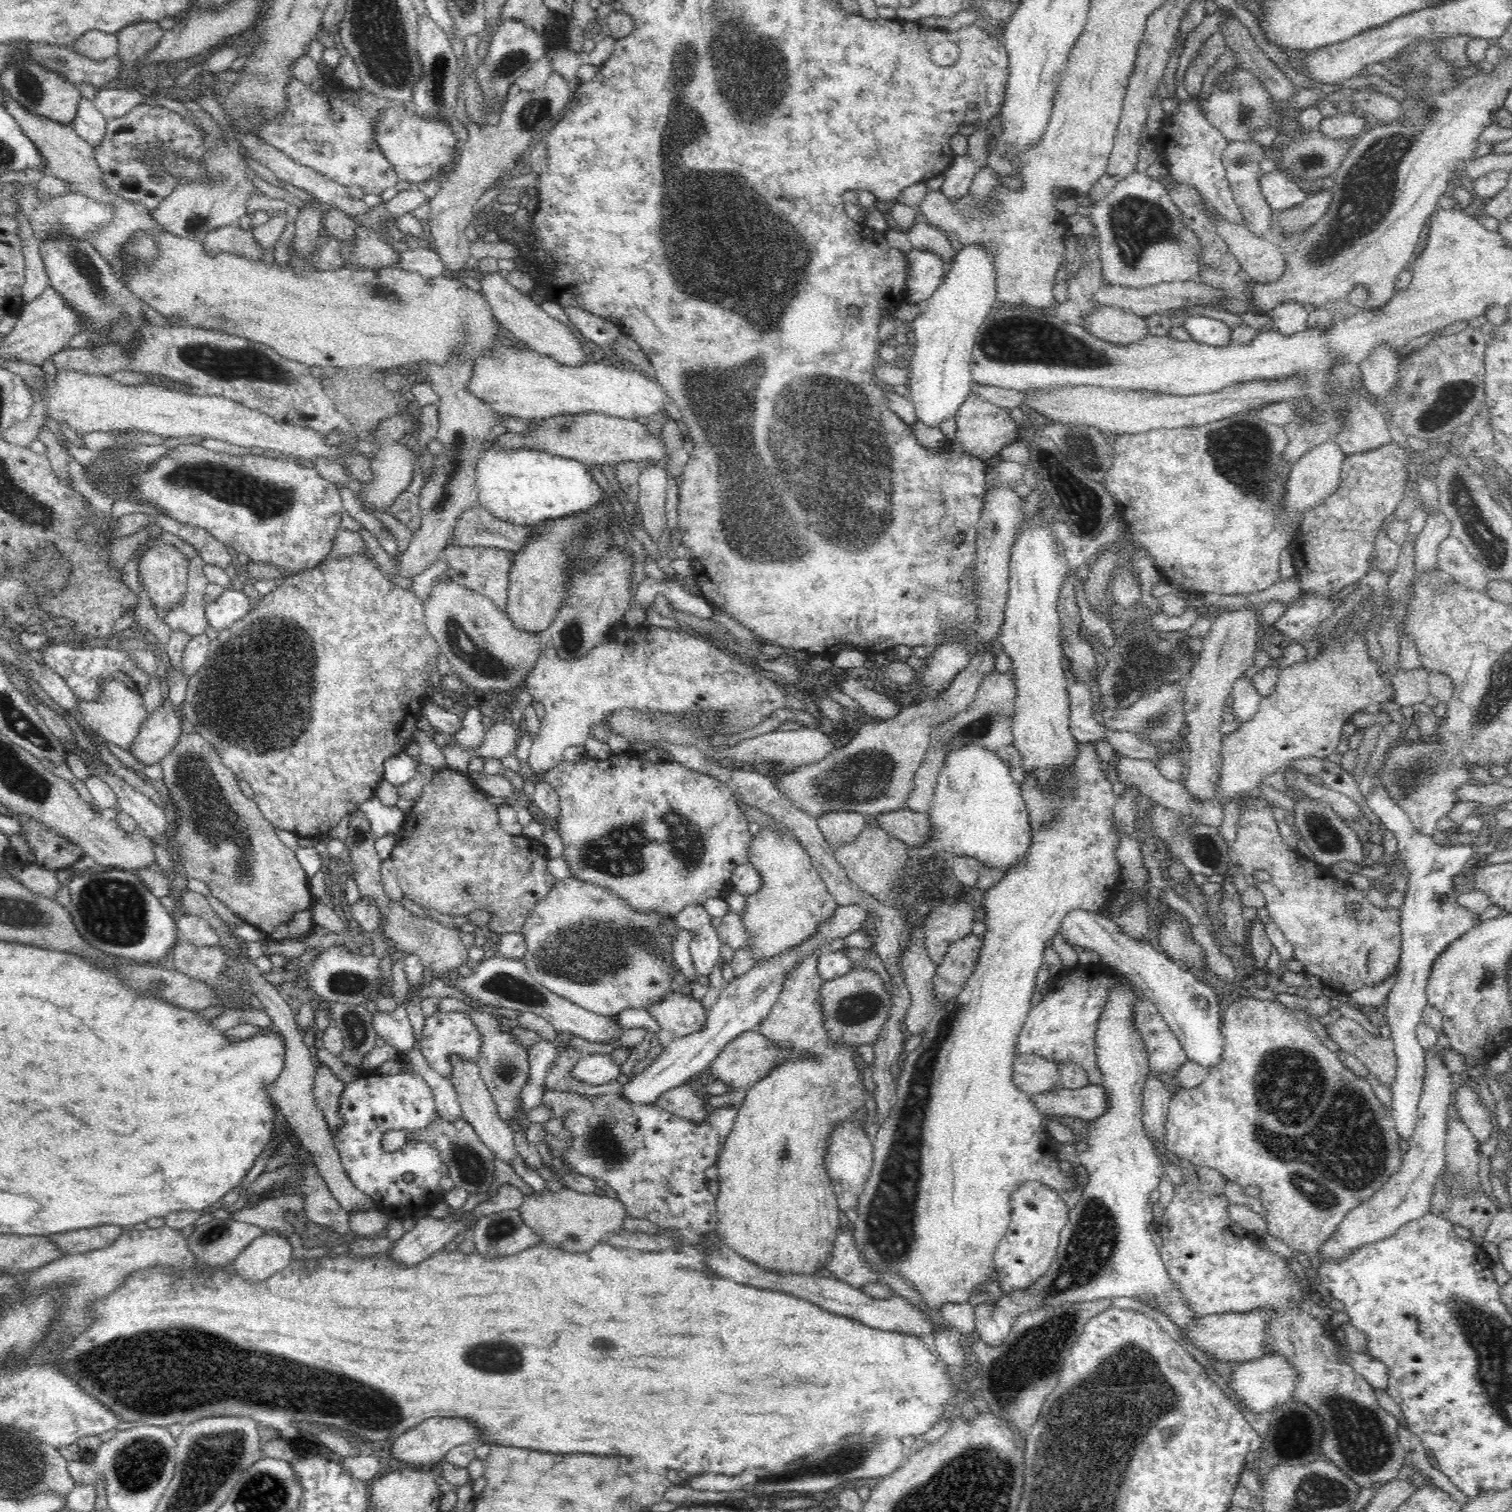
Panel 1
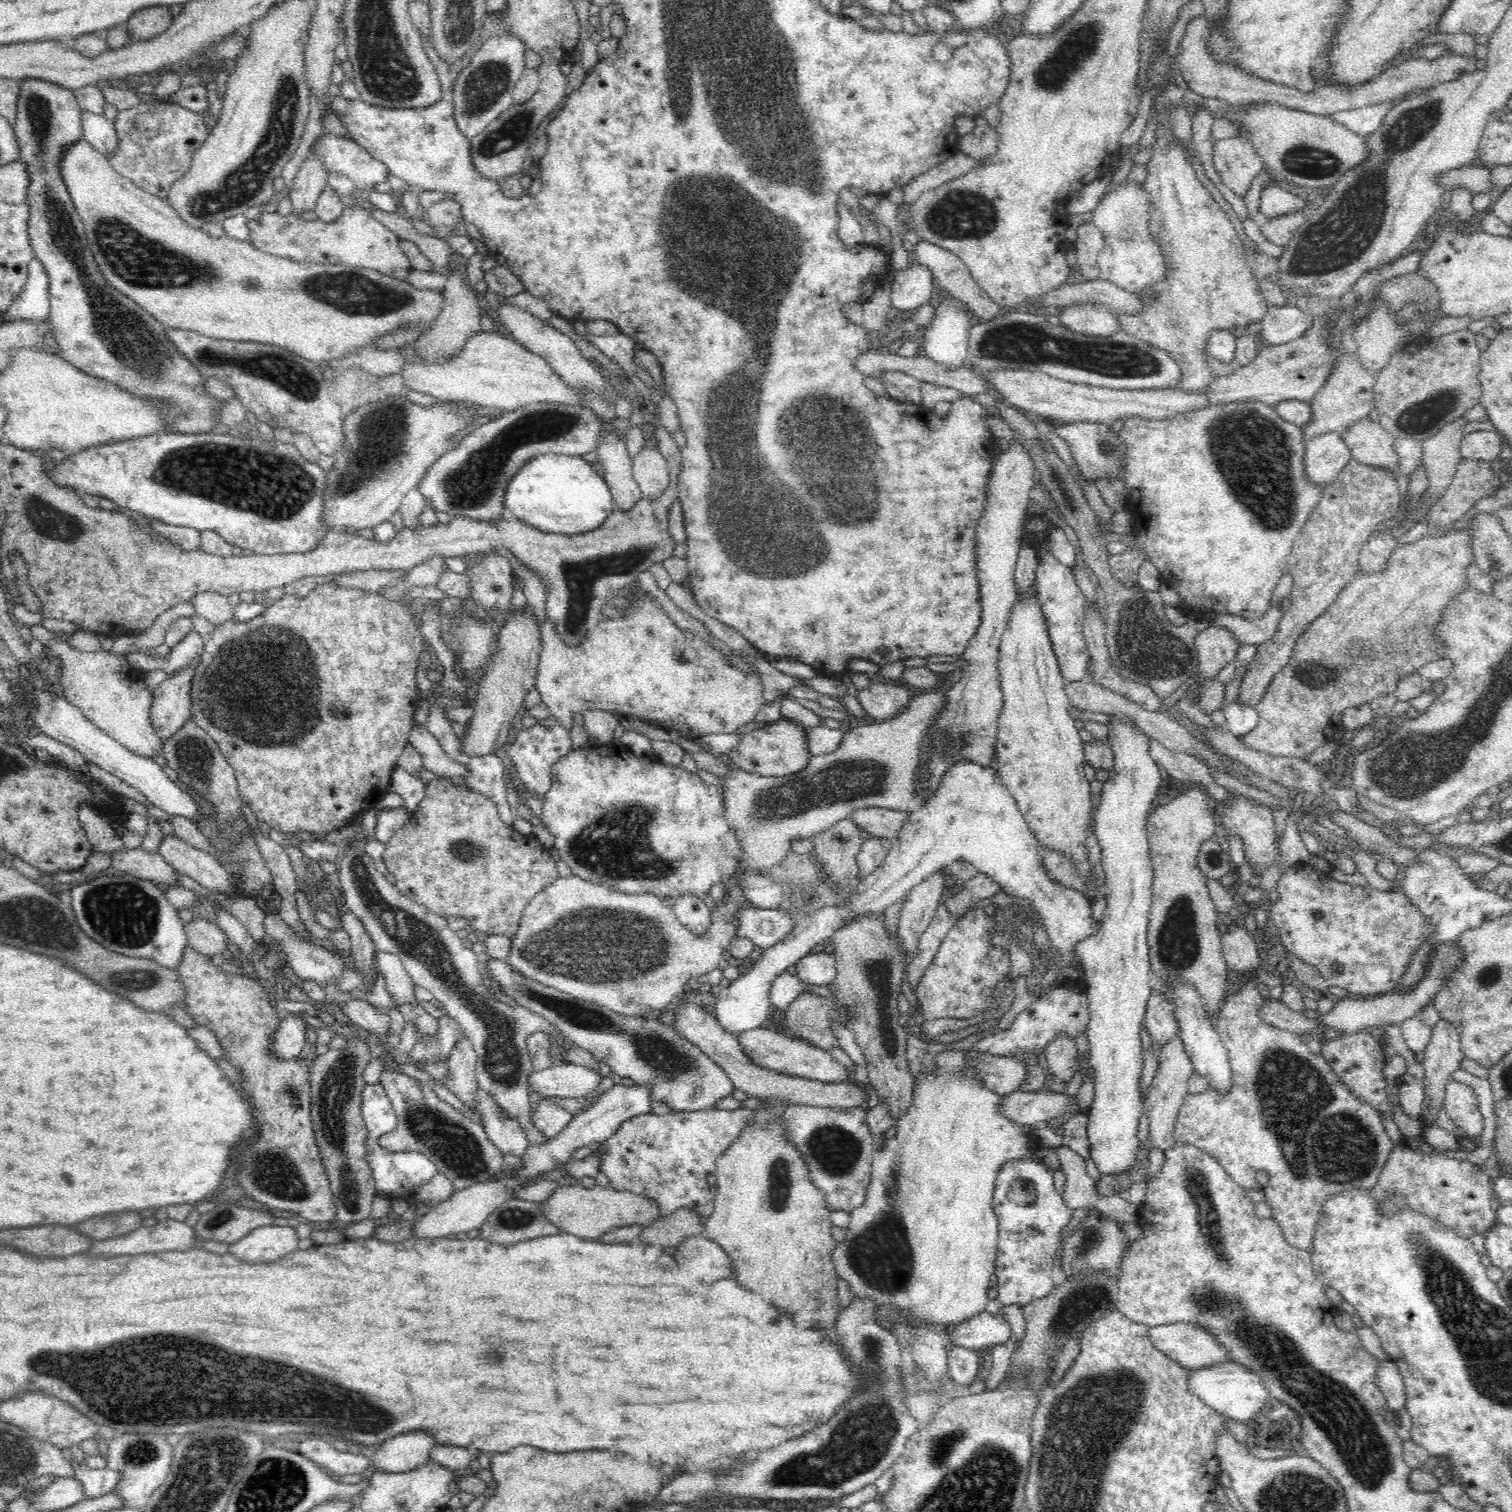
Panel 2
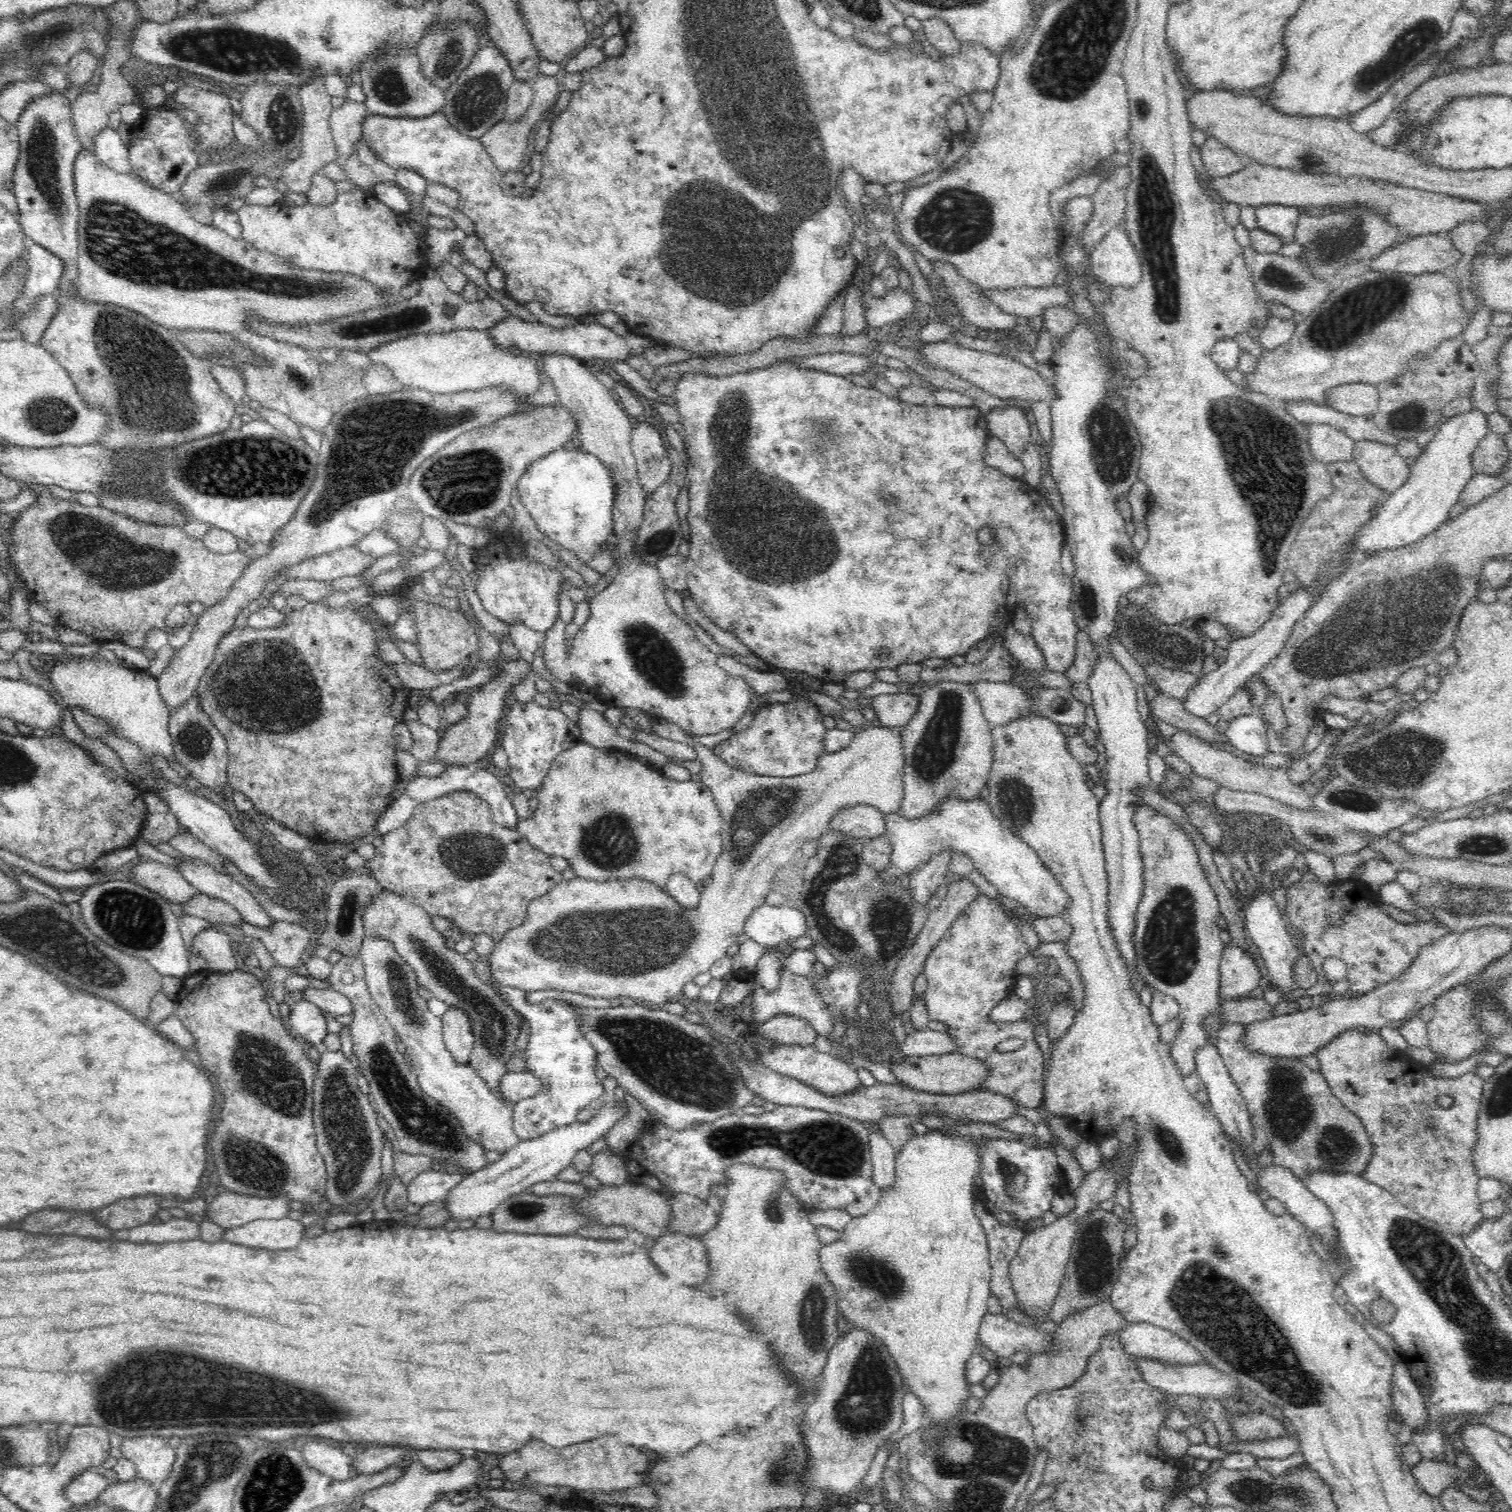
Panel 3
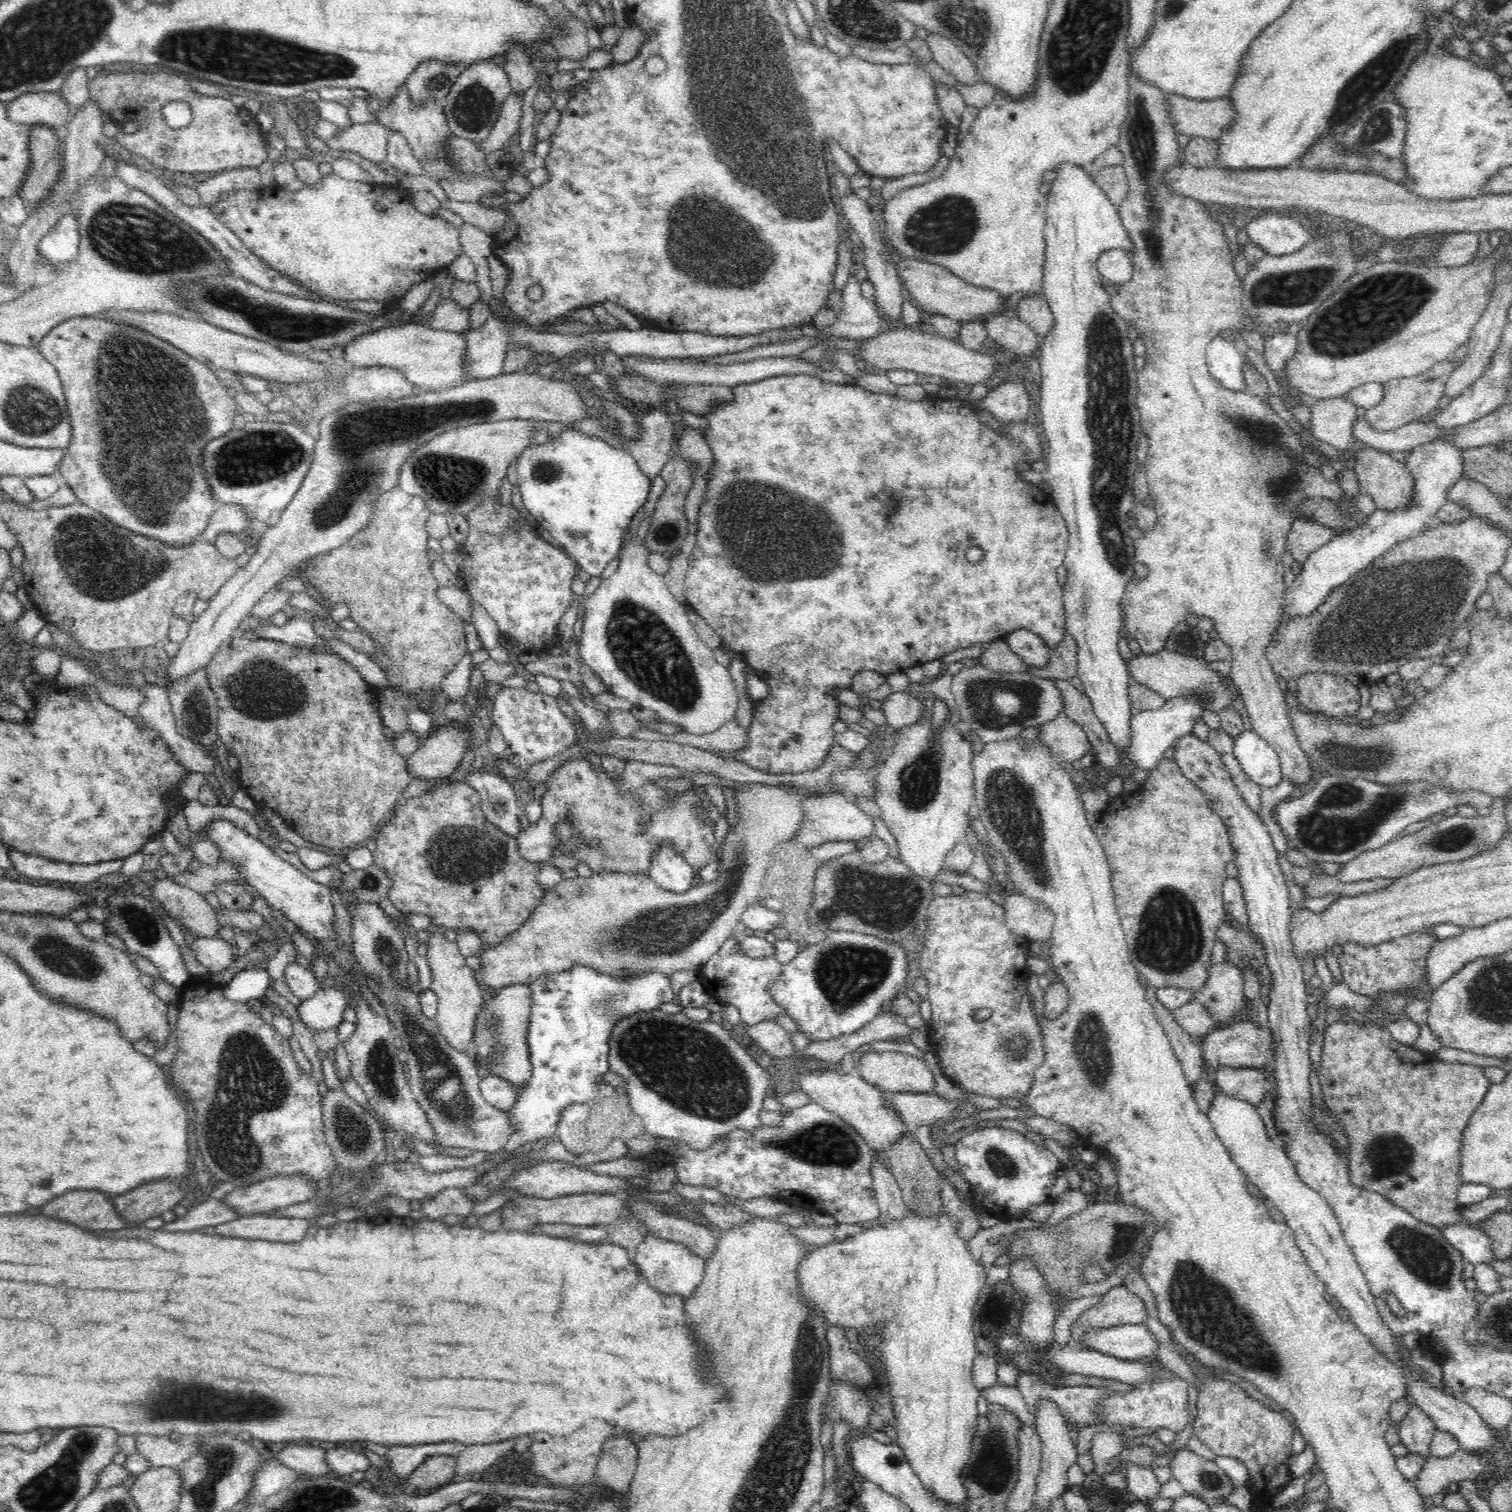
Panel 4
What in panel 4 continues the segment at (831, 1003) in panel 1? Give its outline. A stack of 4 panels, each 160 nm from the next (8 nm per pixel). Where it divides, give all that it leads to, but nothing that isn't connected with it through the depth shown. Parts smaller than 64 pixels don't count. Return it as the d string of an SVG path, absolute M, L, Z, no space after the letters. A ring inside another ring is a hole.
M774 1019L763 1020L746 1029L756 1044L761 1046L772 1059L786 1058L794 1054L794 1042L790 1037L790 1031L786 1031Z

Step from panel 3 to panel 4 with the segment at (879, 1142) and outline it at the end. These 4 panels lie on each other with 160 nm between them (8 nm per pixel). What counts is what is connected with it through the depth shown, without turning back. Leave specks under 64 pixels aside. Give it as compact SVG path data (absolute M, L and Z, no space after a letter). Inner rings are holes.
M873 1160L871 1162L871 1175L881 1219L904 1218L908 1209L903 1199L902 1189L888 1164Z

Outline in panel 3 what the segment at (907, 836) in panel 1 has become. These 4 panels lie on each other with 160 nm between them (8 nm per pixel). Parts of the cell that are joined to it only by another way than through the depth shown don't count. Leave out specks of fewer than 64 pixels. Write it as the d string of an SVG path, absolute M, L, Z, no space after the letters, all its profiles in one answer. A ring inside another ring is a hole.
M857 805L838 812L828 828L864 842L885 835L886 820L880 810Z

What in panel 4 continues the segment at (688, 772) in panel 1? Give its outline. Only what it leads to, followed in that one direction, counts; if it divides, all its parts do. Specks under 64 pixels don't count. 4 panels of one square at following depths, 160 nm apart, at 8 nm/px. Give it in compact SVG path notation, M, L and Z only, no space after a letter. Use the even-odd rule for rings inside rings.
M576 757L570 761L562 763L554 769L550 774L546 783L534 792L537 792L536 797L541 800L542 816L536 824L530 824L528 828L521 831L518 836L518 849L520 855L528 861L535 863L548 862L555 857L574 853L574 857L578 861L587 864L595 874L610 874L610 872L641 872L648 875L648 864L652 862L653 855L661 845L672 843L676 853L680 853L684 860L692 867L695 874L699 874L703 866L708 866L719 856L719 844L715 824L707 824L707 816L705 812L699 808L701 798L697 796L694 789L688 790L686 794L678 796L676 800L669 800L669 794L664 786L658 788L654 782L646 782L644 786L621 794L618 791L622 776L619 778L610 777L604 771L604 768L596 770L592 766L592 762L588 757ZM700 817L700 818L699 818ZM564 819L574 819L573 832L574 838L559 842L555 836L556 828L563 822ZM591 840L598 840L596 846L586 844ZM558 845L558 848L555 848ZM576 846L580 848L576 848Z

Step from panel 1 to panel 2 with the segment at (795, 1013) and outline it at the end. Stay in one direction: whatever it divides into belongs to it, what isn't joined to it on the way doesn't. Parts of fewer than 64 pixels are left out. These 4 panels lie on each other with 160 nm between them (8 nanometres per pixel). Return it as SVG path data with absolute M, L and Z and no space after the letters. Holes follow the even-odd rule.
M778 1099L762 1101L765 1106L775 1107L756 1110L753 1121L717 1160L714 1173L717 1178L714 1188L715 1207L705 1222L702 1236L716 1241L724 1249L735 1269L733 1278L738 1278L737 1282L764 1296L764 1300L774 1304L778 1310L794 1314L800 1322L818 1322L826 1336L836 1338L837 1320L841 1310L839 1277L833 1265L833 1251L838 1242L831 1233L831 1210L826 1207L824 1193L812 1183L802 1153L786 1139L784 1125L778 1121L780 1110L793 1104Z

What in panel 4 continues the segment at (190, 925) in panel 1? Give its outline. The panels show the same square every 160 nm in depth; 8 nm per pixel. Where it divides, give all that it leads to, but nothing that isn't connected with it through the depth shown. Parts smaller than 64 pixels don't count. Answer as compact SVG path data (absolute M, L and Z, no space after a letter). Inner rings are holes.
M198 937L190 947L196 960L211 972L222 972L235 960L232 945L220 937Z

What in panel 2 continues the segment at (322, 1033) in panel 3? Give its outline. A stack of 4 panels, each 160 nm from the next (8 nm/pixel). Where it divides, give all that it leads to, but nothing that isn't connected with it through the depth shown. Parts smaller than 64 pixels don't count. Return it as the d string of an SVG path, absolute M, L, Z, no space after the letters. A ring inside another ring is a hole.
M289 1012L285 1014L271 1036L269 1048L276 1059L293 1060L300 1056L311 1026Z

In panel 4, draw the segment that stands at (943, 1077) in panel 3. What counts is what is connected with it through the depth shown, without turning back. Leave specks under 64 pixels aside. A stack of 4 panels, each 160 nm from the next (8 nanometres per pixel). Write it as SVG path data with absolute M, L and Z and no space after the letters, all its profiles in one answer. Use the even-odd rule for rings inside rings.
M870 1052L858 1060L854 1072L866 1082L886 1093L925 1093L934 1090L935 1080L932 1069L924 1058L916 1058L904 1052Z

